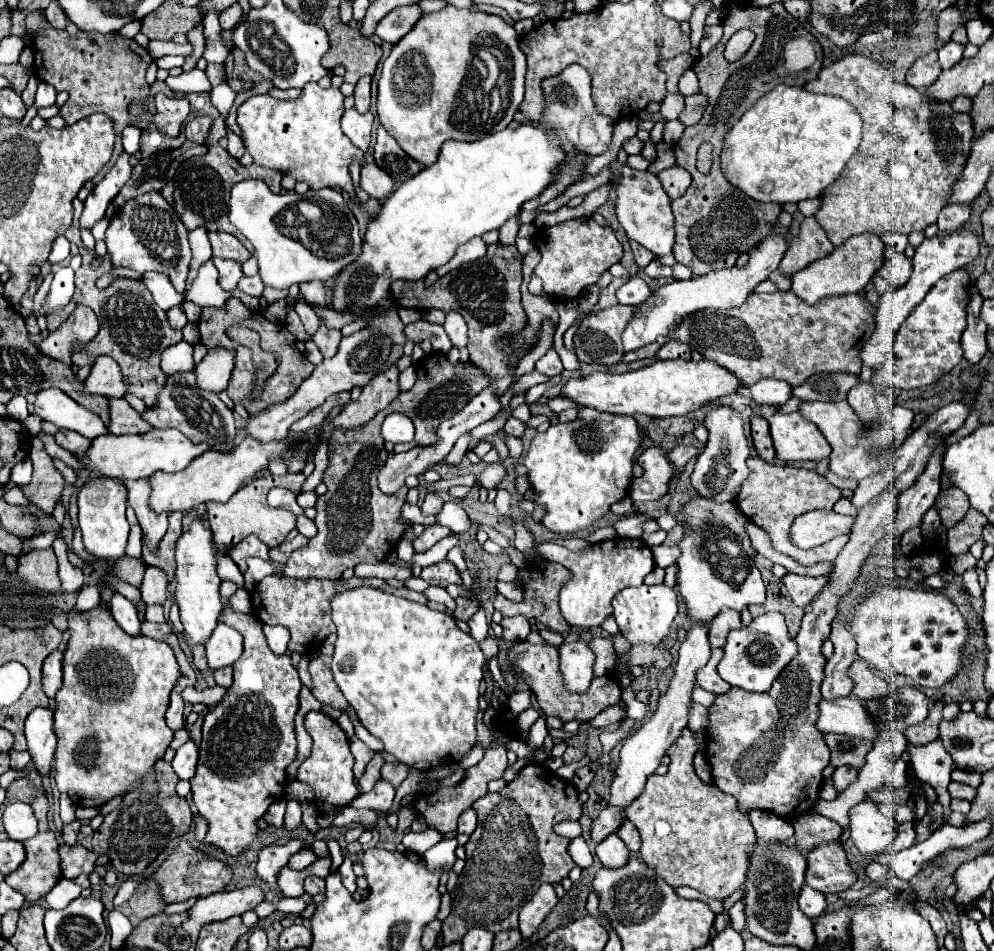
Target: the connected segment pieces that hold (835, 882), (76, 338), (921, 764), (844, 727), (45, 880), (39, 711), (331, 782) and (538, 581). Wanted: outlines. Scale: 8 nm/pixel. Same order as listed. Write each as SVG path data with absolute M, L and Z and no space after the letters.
M841 840L819 844L807 854L807 874L805 880L811 888L827 894L827 892L843 892L849 890L857 882L857 874L853 872L845 848Z
M77 306L71 312L71 316L39 344L39 350L41 354L71 366L73 346L89 344L89 340L93 340L97 332L99 332L99 320L91 312L91 308Z
M933 740L933 744L925 744L925 746L907 746L909 754L911 754L911 764L915 774L929 782L935 792L937 792L937 802L943 806L943 818L947 822L951 808L947 808L947 804L951 804L951 796L949 796L949 782L951 782L951 772L953 768L953 758L949 756L949 752L945 752L945 744L941 744L941 740Z
M837 698L837 700L821 700L819 718L815 722L821 732L849 734L859 738L875 740L875 728L867 720L867 710L861 698Z
M39 796L39 798L33 800L31 806L33 806L35 816L37 816L37 820L39 820L39 834L23 842L27 858L23 860L23 864L21 864L15 872L11 872L11 874L5 876L5 882L7 882L11 888L15 888L17 892L21 892L27 902L33 904L33 902L45 898L47 892L59 882L59 878L61 878L61 868L59 868L59 854L57 854L59 844L57 844L55 834L53 834L53 832L49 830L49 826L47 826L47 800L45 800L43 796Z
M35 708L25 720L25 738L27 750L35 760L39 774L49 774L51 760L55 752L55 732L53 732L53 710L51 708Z
M309 712L305 716L305 728L313 738L313 750L311 750L311 756L299 766L297 780L309 782L313 786L313 790L317 794L315 806L319 812L327 812L331 808L341 808L341 806L349 804L359 794L359 790L353 782L355 780L353 756L349 752L349 740L347 740L345 732L339 728L339 724L335 720L331 720L323 712Z
M549 562L545 566L531 566L531 582L529 586L525 588L525 600L521 604L513 604L511 600L507 600L505 596L497 594L495 596L495 610L499 610L503 616L529 616L529 618L535 618L537 622L545 624L547 628L559 632L559 634L565 634L569 630L569 624L565 621L561 615L561 610L559 608L559 590L563 588L565 580L569 580L569 570L555 564L555 562Z

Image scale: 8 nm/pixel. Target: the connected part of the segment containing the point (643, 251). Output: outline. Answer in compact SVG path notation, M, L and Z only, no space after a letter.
M631 240L631 248L633 248L633 254L635 254L635 262L637 262L641 268L645 268L645 266L655 258L647 248L643 248L643 246L637 244L635 240Z

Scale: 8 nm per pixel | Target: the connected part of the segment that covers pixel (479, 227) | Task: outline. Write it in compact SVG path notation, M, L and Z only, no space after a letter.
M521 124L519 128L505 128L501 132L489 134L477 142L457 142L449 140L441 146L439 158L433 166L423 168L411 180L405 180L385 202L381 212L369 222L363 242L361 256L349 264L335 280L335 292L331 302L337 312L351 310L361 314L373 308L377 302L389 298L391 280L421 280L429 270L445 264L457 246L467 240L481 236L483 232L501 228L509 218L521 212L527 200L543 194L565 166L567 152L561 136L551 130L543 130L533 124Z

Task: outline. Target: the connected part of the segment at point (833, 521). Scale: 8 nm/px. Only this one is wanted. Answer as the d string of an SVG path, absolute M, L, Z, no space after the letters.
M813 510L795 518L791 526L791 540L795 546L809 550L821 546L835 536L849 534L855 516L840 515L833 510Z

